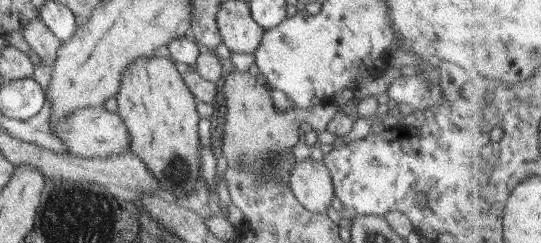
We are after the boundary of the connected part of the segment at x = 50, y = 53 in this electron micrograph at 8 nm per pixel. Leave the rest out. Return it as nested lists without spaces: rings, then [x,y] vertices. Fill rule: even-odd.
[[[39,17],[33,19],[23,35],[31,50],[40,57],[41,61],[48,66],[53,66],[63,42],[43,24],[43,21]]]

